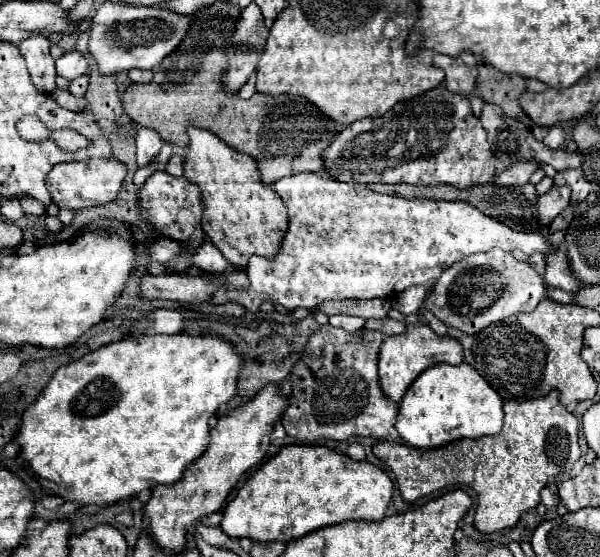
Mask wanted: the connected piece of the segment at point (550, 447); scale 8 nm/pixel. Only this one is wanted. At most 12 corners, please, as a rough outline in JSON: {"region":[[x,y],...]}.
{"region":[[557,390],[505,402],[497,436],[377,442],[405,502],[477,492],[479,532],[513,528],[579,460]]}

